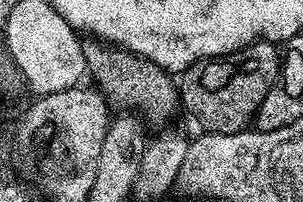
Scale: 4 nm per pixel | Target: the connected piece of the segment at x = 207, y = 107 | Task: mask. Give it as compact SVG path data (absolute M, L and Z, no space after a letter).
M255 40L246 48L238 52L230 52L227 56L213 56L210 60L201 60L181 73L178 85L178 99L183 109L194 115L194 120L208 132L216 134L236 134L247 131L251 127L258 108L268 98L268 90L278 80L278 73L282 71L282 58L277 43L269 40Z

